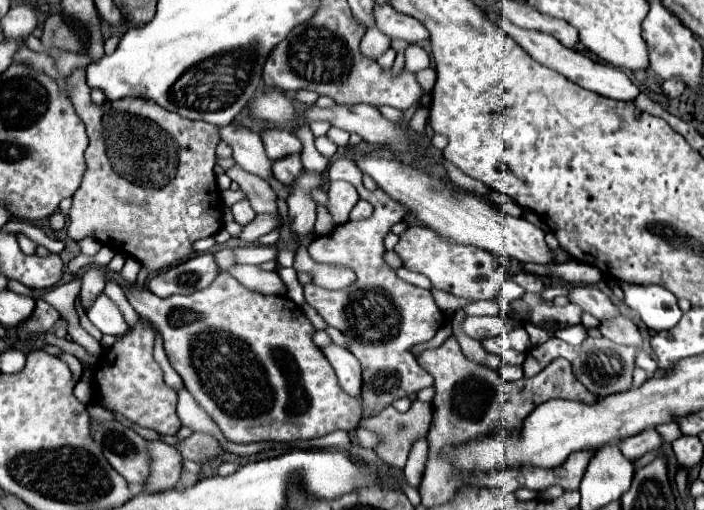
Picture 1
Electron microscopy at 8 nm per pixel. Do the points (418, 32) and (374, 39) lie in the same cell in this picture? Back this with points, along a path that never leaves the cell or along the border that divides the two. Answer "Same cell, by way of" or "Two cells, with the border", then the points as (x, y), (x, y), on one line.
Two cells, with the border (375, 24), (381, 31), (383, 31), (383, 33), (385, 33), (385, 35), (388, 35), (392, 40)

